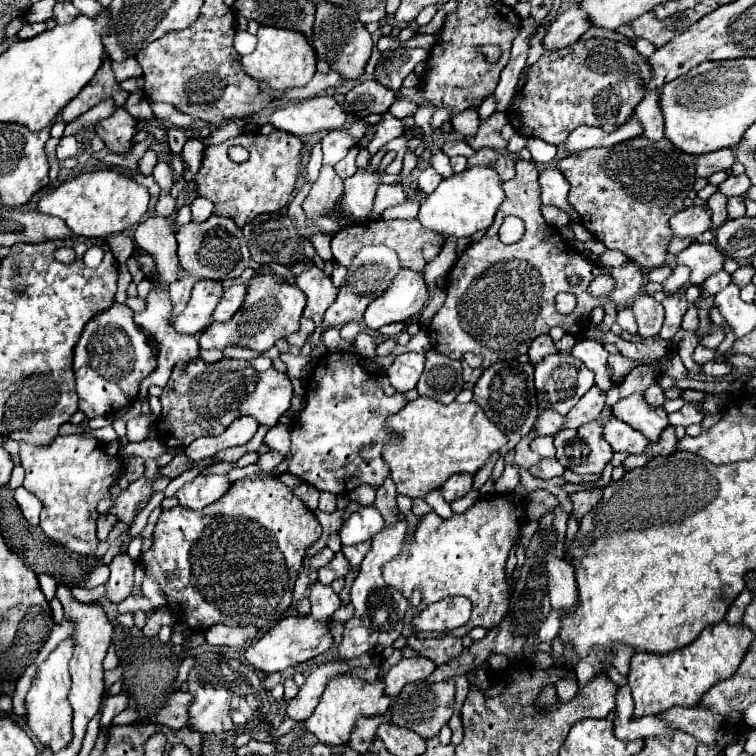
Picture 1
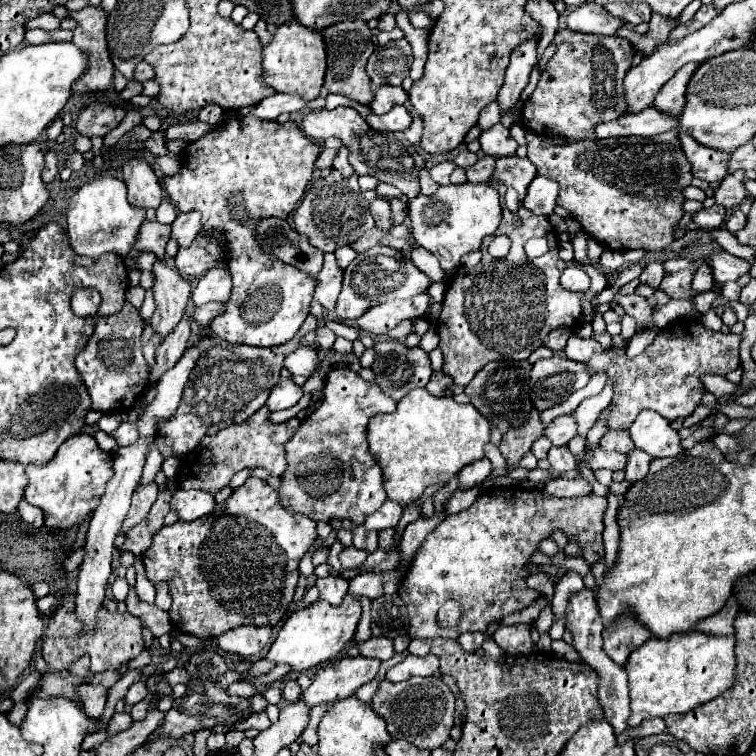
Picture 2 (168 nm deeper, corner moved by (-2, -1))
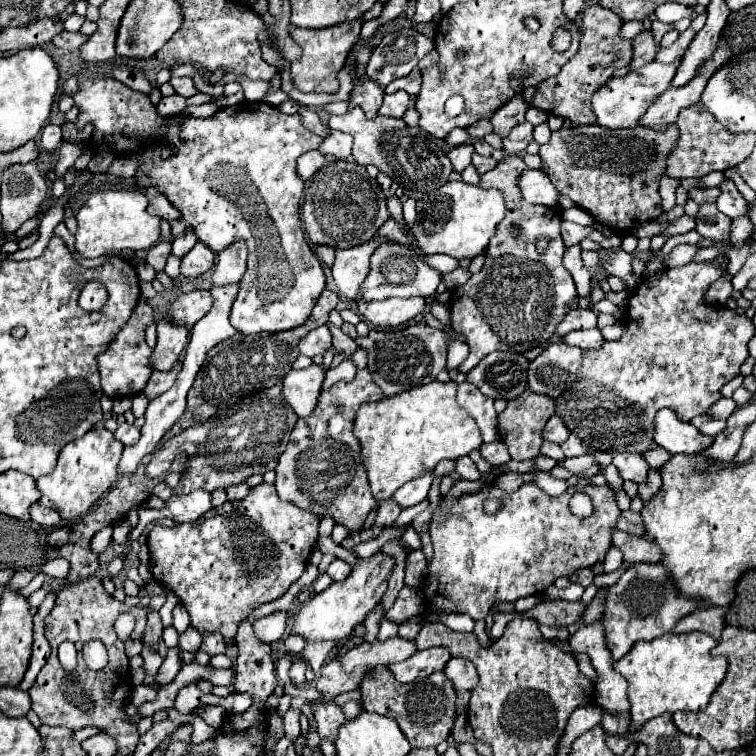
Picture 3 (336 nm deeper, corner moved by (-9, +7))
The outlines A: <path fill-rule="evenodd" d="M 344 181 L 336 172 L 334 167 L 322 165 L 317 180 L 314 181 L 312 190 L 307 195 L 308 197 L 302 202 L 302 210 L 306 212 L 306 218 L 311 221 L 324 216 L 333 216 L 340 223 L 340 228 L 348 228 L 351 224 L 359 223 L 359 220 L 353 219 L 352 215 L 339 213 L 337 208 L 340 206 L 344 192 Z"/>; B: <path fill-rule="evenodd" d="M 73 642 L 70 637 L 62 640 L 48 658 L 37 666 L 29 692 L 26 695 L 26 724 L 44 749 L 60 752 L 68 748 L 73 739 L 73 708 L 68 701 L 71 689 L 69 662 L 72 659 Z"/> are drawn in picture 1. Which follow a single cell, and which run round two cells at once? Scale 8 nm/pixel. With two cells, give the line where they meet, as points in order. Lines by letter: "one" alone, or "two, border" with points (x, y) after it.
A: one
B: one

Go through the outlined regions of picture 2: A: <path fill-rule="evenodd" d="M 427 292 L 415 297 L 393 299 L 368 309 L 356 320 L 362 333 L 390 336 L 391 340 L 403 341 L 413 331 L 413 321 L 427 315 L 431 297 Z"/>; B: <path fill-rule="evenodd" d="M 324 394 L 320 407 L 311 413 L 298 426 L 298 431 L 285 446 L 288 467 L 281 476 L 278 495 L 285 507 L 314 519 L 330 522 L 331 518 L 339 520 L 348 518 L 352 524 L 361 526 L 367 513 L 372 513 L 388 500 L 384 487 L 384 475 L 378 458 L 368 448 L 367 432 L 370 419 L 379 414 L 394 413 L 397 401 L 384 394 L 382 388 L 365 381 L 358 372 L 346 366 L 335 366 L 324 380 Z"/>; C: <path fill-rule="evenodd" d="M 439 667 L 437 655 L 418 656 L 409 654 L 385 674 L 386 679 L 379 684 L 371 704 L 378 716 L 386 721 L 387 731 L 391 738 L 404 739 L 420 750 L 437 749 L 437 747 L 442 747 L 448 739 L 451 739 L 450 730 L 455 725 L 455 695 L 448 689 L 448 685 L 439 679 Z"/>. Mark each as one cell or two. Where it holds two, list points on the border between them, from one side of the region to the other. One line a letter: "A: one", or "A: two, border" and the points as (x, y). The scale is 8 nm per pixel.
A: two, border (412, 321), (404, 318), (387, 334)
B: one
C: two, border (437, 675), (414, 675), (399, 682), (386, 680)

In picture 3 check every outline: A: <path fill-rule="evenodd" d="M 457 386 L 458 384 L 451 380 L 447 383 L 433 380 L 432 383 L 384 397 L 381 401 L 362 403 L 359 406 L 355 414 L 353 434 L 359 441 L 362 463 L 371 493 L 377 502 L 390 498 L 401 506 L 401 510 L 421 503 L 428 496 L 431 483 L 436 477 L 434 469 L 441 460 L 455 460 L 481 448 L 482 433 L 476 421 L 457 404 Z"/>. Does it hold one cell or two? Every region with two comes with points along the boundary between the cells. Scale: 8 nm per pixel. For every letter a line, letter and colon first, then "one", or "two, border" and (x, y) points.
A: two, border (433, 470), (424, 469), (410, 480), (407, 480), (389, 497)

